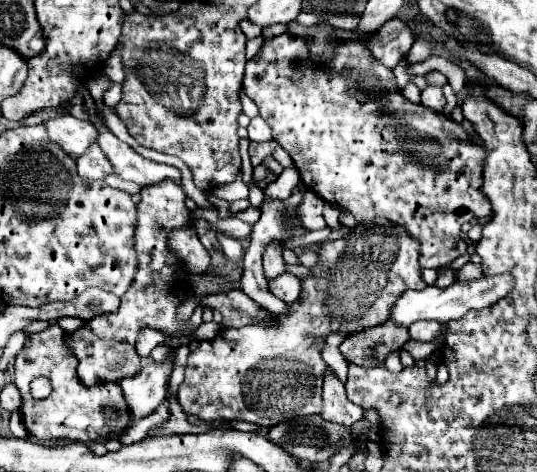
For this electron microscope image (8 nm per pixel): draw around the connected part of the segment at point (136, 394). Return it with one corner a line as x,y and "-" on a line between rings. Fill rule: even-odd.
170,347
168,357
164,361
148,363
134,377
126,377
120,381
120,387
130,407
132,421
150,415
160,403
164,403
172,367
174,367
174,347

